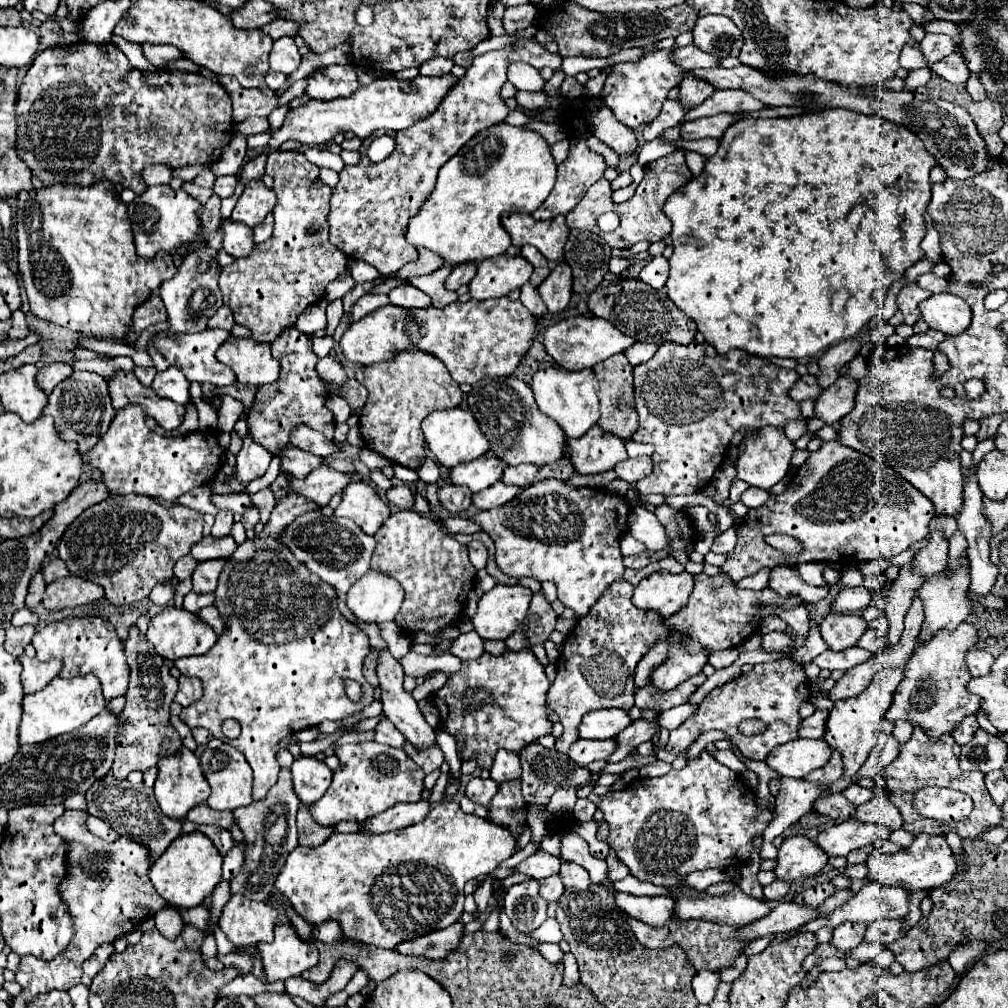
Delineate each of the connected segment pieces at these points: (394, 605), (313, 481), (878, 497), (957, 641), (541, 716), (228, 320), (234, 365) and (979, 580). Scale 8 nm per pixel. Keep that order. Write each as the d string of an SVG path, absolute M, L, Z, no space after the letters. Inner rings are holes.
M368 570L346 594L348 608L362 622L394 620L404 600L404 590L398 582L378 570Z
M322 464L318 466L318 470L312 470L310 478L306 480L298 478L288 480L284 474L280 474L276 482L272 482L272 492L278 500L282 498L282 494L286 494L286 490L298 490L298 494L310 498L312 502L318 502L318 506L326 506L336 492L340 492L342 488L348 486L348 482L352 482L352 478L354 472L338 472Z
M834 440L822 444L820 450L810 454L810 458L796 470L792 482L782 494L772 496L764 506L748 510L744 522L736 524L736 548L726 556L726 562L720 568L732 582L738 582L746 576L754 576L762 568L772 570L776 566L798 566L802 562L858 564L864 560L892 558L906 550L910 544L916 544L928 536L928 522L932 516L932 502L924 494L918 494L918 490L914 490L914 486L910 486L910 482L906 482L906 478L902 478L894 468L876 462L862 452L850 450ZM768 534L794 536L804 544L804 552L798 556L782 554L764 542Z
M962 622L954 632L936 630L930 640L922 642L914 656L904 666L900 690L894 692L892 704L888 708L888 720L908 720L918 722L926 734L944 734L956 728L966 714L974 714L980 708L980 700L966 690L972 674L966 666L966 654L978 644L980 630L972 622Z
M506 650L502 656L492 656L484 652L476 660L466 660L462 662L462 668L454 674L448 676L448 682L444 688L432 696L436 700L436 708L440 714L440 728L448 734L464 736L464 748L458 750L458 758L462 762L470 760L476 756L480 768L490 768L494 762L494 756L498 750L510 750L510 752L520 752L528 744L536 742L540 736L546 736L552 732L552 724L546 718L546 692L550 688L550 682L544 674L542 664L536 660L532 650L520 650L520 652L510 652Z
M220 306L214 314L214 318L210 318L208 328L224 328L224 330L232 330L234 326L234 318L232 318L232 310L228 306Z
M230 336L218 348L216 358L230 366L242 384L272 384L280 374L280 364L270 354L270 344L258 342L254 338Z
M975 473L966 478L963 490L962 514L958 518L958 528L964 532L964 536L968 540L968 560L970 560L970 576L972 576L970 592L976 596L986 596L992 590L992 586L1000 574L1000 568L990 562L990 538L992 538L992 534L990 534L990 524L982 516L982 492L980 492Z

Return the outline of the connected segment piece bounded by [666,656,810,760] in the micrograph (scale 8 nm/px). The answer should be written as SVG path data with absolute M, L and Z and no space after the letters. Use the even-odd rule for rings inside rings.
M790 656L768 662L768 664L756 664L752 672L742 674L718 688L714 688L704 702L700 704L700 710L688 718L678 730L670 732L670 740L666 744L666 750L678 756L682 750L686 750L690 744L696 742L696 738L702 732L708 730L720 730L728 736L728 740L740 748L740 752L750 760L764 760L772 748L778 744L790 742L798 738L798 726L802 722L798 708L804 700L808 700L808 678L804 674L804 668L794 662ZM748 718L758 718L768 724L768 730L758 736L742 736L738 732L738 724Z

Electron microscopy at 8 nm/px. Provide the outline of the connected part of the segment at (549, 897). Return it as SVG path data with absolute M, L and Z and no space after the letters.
M558 874L540 880L540 894L548 904L558 900L562 896L562 890L564 890L564 886L562 886L562 880L558 878Z

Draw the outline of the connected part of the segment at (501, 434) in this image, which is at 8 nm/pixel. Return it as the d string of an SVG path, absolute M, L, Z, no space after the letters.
M514 376L476 382L468 394L468 408L488 438L490 452L498 454L498 458L508 466L522 462L544 466L556 462L564 454L566 436L560 426L538 410L530 386Z

